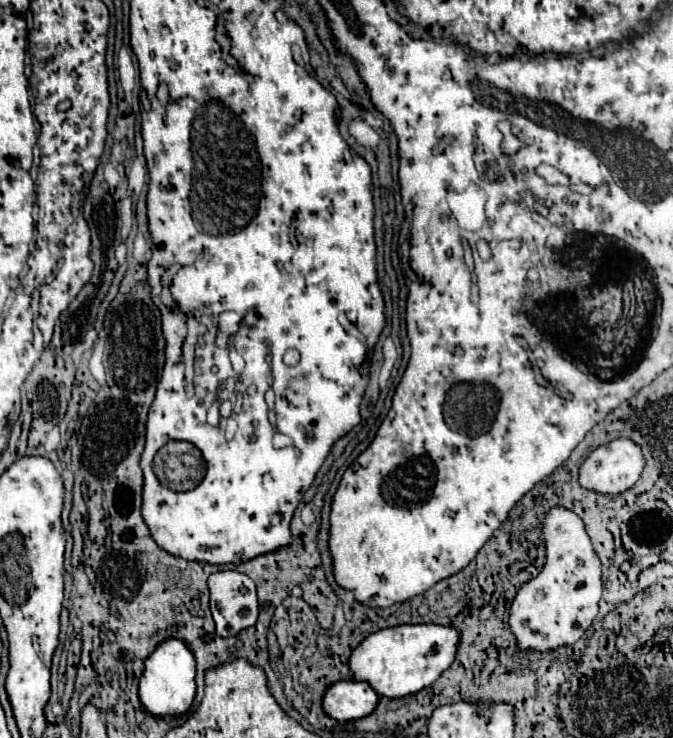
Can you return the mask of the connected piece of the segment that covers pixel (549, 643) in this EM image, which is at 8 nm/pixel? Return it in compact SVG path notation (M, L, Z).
M561 506L551 508L541 522L541 540L545 544L547 562L537 578L523 584L511 606L511 630L521 648L553 650L563 644L577 642L591 626L599 610L603 590L601 562L593 548L587 548L580 517Z

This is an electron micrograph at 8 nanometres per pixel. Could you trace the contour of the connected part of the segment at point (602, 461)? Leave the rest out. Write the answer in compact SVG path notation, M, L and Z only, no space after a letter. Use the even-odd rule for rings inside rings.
M619 438L619 440L611 440L599 448L595 448L585 462L579 468L579 484L587 490L595 490L601 494L621 494L625 490L629 490L637 478L641 476L645 466L641 448L637 444L633 444L627 438Z

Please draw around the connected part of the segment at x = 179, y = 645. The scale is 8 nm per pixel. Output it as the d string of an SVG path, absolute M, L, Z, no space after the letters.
M169 638L157 646L147 658L145 672L139 682L139 700L145 712L157 718L181 716L189 710L195 698L195 658L185 642Z

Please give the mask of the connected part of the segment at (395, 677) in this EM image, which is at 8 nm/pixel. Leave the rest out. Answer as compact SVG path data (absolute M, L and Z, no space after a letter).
M401 624L367 636L349 656L355 680L365 680L379 696L401 698L431 686L455 660L459 632L453 626Z

